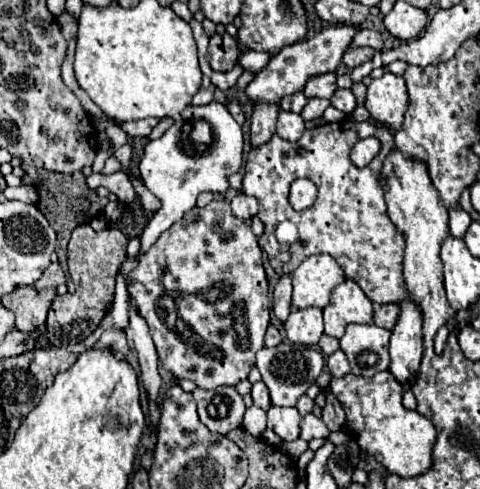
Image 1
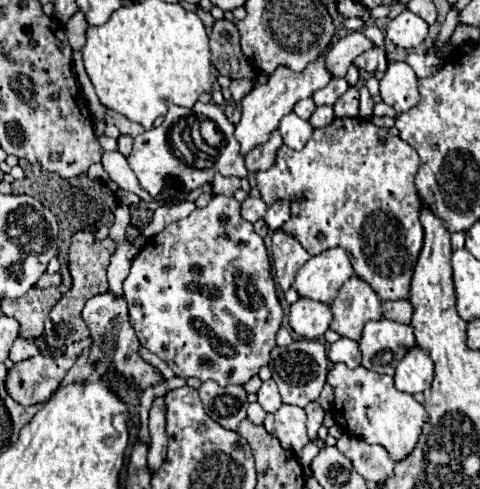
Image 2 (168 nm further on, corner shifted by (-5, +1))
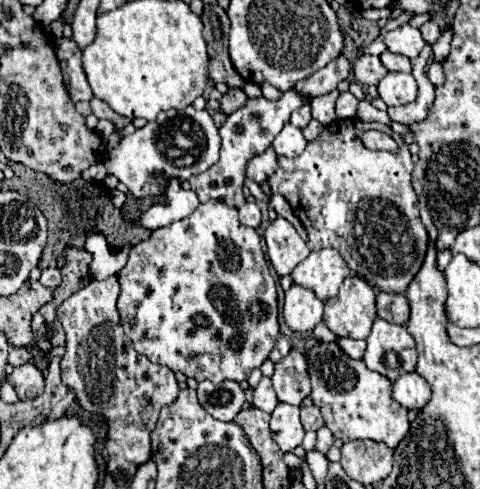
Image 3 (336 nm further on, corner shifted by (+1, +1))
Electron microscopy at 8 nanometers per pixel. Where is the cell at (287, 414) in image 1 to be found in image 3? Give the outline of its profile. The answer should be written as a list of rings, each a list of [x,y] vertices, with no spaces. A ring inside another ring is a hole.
[[[279,404],[275,408],[271,414],[271,436],[283,452],[293,452],[301,444],[305,430],[299,420],[299,406]]]

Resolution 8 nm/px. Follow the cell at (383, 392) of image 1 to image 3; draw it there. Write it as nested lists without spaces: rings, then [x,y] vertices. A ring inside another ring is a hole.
[[[319,342],[309,348],[307,370],[311,378],[309,398],[321,410],[325,426],[341,442],[375,440],[395,448],[409,432],[407,410],[391,398],[391,382],[373,370],[367,370],[363,360],[349,358],[337,342]]]

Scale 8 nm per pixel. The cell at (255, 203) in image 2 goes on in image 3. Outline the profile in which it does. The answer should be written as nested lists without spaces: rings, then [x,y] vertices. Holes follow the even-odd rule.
[[[247,202],[245,206],[241,206],[239,208],[239,220],[241,220],[241,224],[245,224],[249,228],[257,228],[261,224],[259,206],[255,202]]]

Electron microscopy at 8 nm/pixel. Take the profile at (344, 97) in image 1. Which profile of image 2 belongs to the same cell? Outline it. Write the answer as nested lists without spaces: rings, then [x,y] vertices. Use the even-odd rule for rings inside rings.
[[[349,86],[349,90],[335,102],[335,116],[337,118],[353,118],[359,112],[359,90],[355,86]]]

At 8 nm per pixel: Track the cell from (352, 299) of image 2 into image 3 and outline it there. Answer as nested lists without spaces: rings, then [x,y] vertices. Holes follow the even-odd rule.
[[[351,276],[347,278],[337,296],[329,298],[325,302],[325,312],[323,312],[323,322],[327,324],[327,328],[337,336],[337,338],[367,338],[371,332],[371,324],[375,320],[375,290],[361,278]]]

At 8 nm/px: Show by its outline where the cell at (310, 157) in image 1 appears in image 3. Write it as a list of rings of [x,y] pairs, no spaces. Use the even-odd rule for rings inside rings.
[[[349,118],[349,120],[335,120],[333,124],[329,124],[315,142],[307,144],[301,156],[295,158],[281,156],[277,172],[267,182],[273,192],[283,194],[291,204],[295,216],[301,220],[301,224],[309,234],[307,244],[311,250],[321,250],[327,246],[337,248],[341,256],[359,274],[373,280],[383,292],[401,294],[407,290],[407,286],[423,266],[429,246],[427,230],[417,212],[417,194],[411,186],[411,172],[413,172],[411,152],[401,134],[395,134],[391,126]],[[367,130],[381,130],[391,134],[399,144],[399,154],[389,154],[383,150],[367,150],[361,144],[361,136]]]

